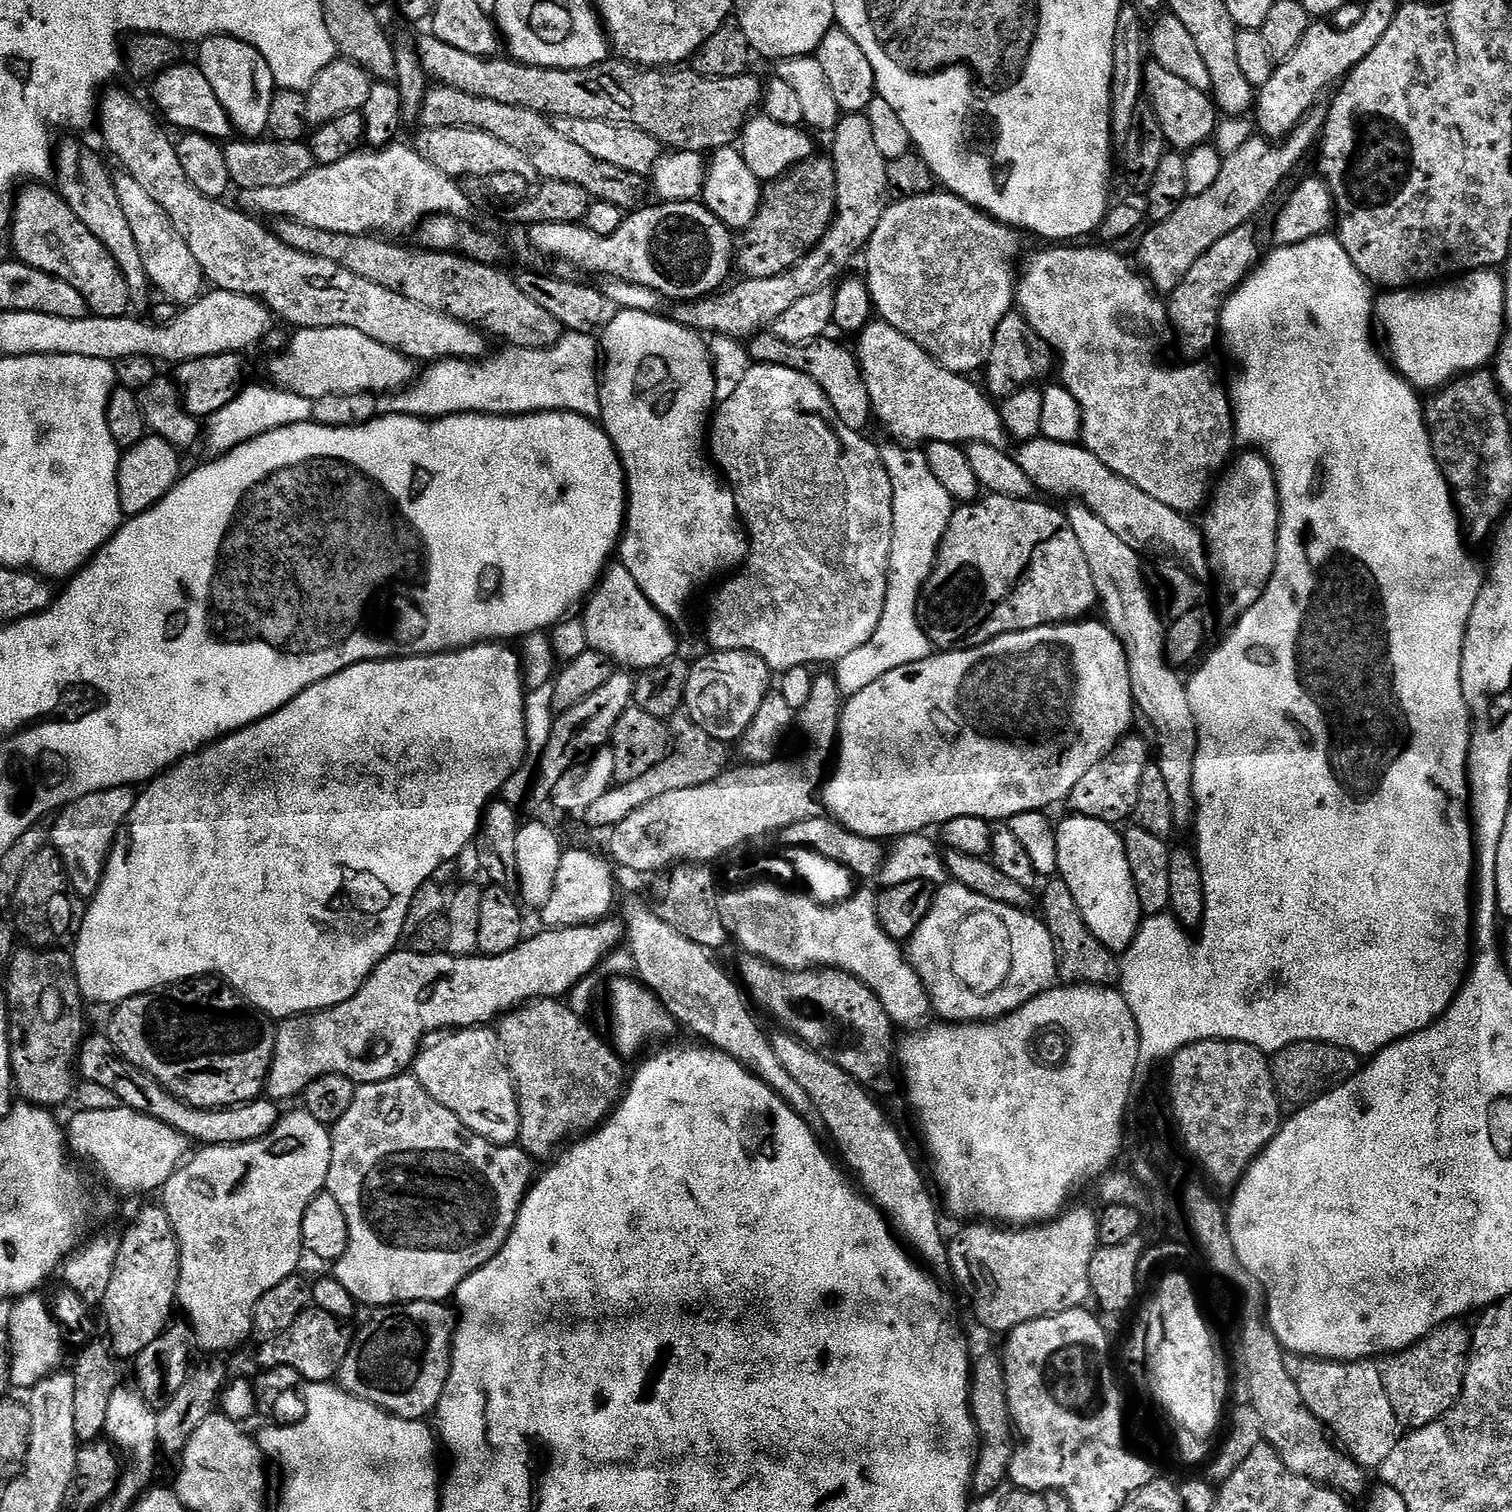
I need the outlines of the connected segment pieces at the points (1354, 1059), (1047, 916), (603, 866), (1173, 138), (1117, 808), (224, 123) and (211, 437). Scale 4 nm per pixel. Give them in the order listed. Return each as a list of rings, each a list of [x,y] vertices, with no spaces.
[[[1298,1042],[1286,1046],[1286,1050],[1271,1057],[1272,1077],[1276,1092],[1285,1105],[1303,1106],[1312,1104],[1327,1092],[1333,1092],[1350,1078],[1354,1078],[1362,1067],[1361,1057],[1342,1046],[1322,1042]]]
[[[1059,878],[1047,881],[1044,897],[1039,897],[1038,908],[1042,919],[1050,930],[1050,938],[1054,942],[1056,955],[1056,975],[1065,985],[1092,984],[1096,988],[1111,988],[1120,983],[1120,962],[1117,953],[1112,952],[1086,926],[1086,918],[1082,918],[1082,910],[1078,910],[1078,902],[1074,902],[1074,894],[1070,894],[1070,886]]]
[[[569,847],[565,851],[558,866],[558,878],[554,878],[554,891],[550,894],[550,902],[546,902],[542,909],[545,929],[594,924],[611,913],[608,911],[616,900],[616,880],[612,877],[613,865],[601,856],[595,856],[584,848]]]
[[[1152,62],[1144,69],[1144,91],[1147,103],[1152,105],[1154,114],[1158,114],[1158,122],[1162,122],[1162,134],[1175,151],[1187,154],[1193,148],[1207,145],[1215,137],[1218,109],[1209,93],[1190,86],[1190,82],[1186,82],[1186,78],[1178,78],[1178,74],[1172,74],[1170,70],[1166,70],[1161,64]]]
[[[1129,734],[1124,739],[1116,743],[1115,748],[1104,756],[1098,762],[1098,766],[1094,766],[1094,770],[1090,770],[1090,774],[1086,774],[1086,778],[1082,778],[1082,782],[1078,782],[1078,786],[1074,786],[1074,790],[1068,795],[1066,801],[1067,807],[1075,815],[1089,816],[1095,820],[1101,820],[1113,826],[1120,826],[1124,819],[1131,817],[1135,813],[1138,806],[1138,790],[1142,787],[1142,774],[1146,774],[1150,763],[1150,744],[1143,740],[1140,736]]]
[[[177,62],[172,68],[168,68],[156,80],[151,81],[152,96],[156,99],[155,107],[160,107],[159,115],[165,121],[169,120],[176,128],[184,128],[185,133],[197,132],[203,136],[209,136],[211,140],[227,141],[228,135],[233,135],[234,129],[222,102],[218,102],[218,94],[206,82],[206,74],[195,63],[184,64]]]
[[[249,386],[243,387],[233,402],[227,403],[208,418],[204,442],[205,445],[208,444],[211,455],[224,455],[235,449],[237,445],[272,432],[274,429],[285,428],[287,425],[305,424],[312,420],[312,400],[275,386],[267,386],[268,388]]]

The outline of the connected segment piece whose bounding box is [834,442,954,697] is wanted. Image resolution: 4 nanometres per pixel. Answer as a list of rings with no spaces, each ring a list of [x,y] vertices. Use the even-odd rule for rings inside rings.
[[[888,442],[880,448],[880,457],[886,466],[886,474],[890,474],[894,506],[886,606],[882,610],[882,622],[878,622],[878,630],[874,630],[874,638],[834,665],[836,684],[845,697],[866,690],[866,686],[878,682],[882,674],[890,674],[890,670],[898,670],[898,666],[910,666],[910,662],[922,662],[922,658],[934,652],[920,625],[918,601],[920,591],[936,567],[936,556],[940,553],[940,543],[954,511],[954,501],[942,487],[942,482],[934,478],[927,455],[919,447]]]

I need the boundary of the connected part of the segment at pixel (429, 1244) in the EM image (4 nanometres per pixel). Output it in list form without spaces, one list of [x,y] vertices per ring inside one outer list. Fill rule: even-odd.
[[[401,1074],[386,1082],[359,1085],[354,1094],[354,1102],[350,1102],[350,1110],[346,1110],[346,1114],[342,1114],[342,1118],[338,1118],[338,1122],[331,1125],[330,1131],[332,1157],[326,1190],[334,1194],[338,1206],[342,1206],[342,1214],[346,1214],[348,1227],[346,1254],[342,1254],[342,1258],[335,1261],[334,1275],[338,1282],[342,1282],[342,1286],[346,1286],[346,1290],[350,1290],[357,1305],[369,1304],[372,1310],[383,1310],[410,1302],[451,1301],[460,1283],[471,1272],[477,1272],[482,1266],[486,1266],[502,1250],[502,1246],[510,1238],[512,1227],[516,1225],[520,1207],[524,1205],[524,1198],[534,1180],[534,1161],[523,1148],[510,1144],[495,1144],[474,1134],[474,1130],[466,1127],[453,1112],[446,1110],[446,1106],[434,1102],[434,1098],[426,1094],[424,1087],[412,1074]]]

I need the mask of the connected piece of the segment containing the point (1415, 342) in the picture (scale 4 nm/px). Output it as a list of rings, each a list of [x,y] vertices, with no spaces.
[[[1481,270],[1439,286],[1381,291],[1374,300],[1374,320],[1384,327],[1392,367],[1413,388],[1431,393],[1495,361],[1504,338],[1503,275]]]

